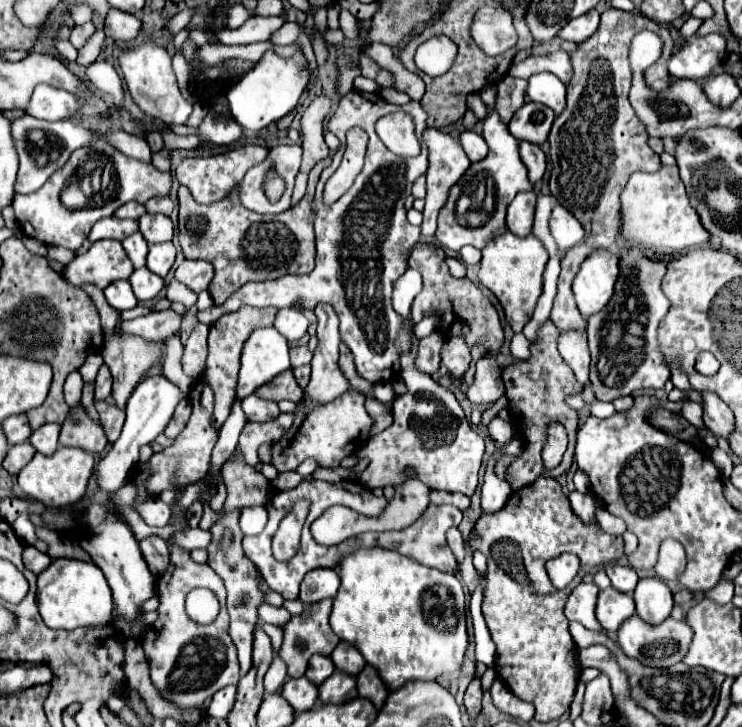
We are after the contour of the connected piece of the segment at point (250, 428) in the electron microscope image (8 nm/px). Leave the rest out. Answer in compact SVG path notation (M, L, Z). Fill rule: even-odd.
M280 413L278 419L268 423L246 423L238 443L246 463L258 465L260 461L256 461L256 449L262 443L276 443L282 437L282 433L286 433L292 427L292 419L294 419L294 413Z

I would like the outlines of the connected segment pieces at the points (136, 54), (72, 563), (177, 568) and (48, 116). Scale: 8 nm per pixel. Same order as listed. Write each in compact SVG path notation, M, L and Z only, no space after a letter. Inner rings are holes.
M144 41L142 45L124 51L118 57L118 65L122 69L126 87L134 99L134 103L148 115L148 117L158 117L164 123L172 123L172 125L182 125L188 115L192 113L192 105L188 101L182 99L178 83L176 83L176 75L172 71L172 57L168 55L168 51L160 45L156 45L154 41Z
M54 559L48 569L38 575L38 609L44 623L52 629L96 627L112 623L112 593L104 573L90 561Z
M172 547L170 567L162 579L158 579L160 617L148 629L142 647L150 663L152 683L162 697L178 707L204 705L216 691L234 685L234 643L228 635L226 598L222 579L206 563L194 563L186 551ZM194 587L208 587L218 595L220 615L212 625L198 625L184 611L182 599L186 599L188 591Z
M38 85L34 89L32 101L26 113L46 119L46 121L62 121L62 119L80 119L76 109L80 109L80 99L66 93L64 89L56 89L50 85Z

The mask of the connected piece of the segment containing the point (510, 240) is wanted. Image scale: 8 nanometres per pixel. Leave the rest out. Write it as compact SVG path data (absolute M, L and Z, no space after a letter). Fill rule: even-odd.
M506 233L496 237L482 249L478 279L486 289L490 289L498 297L500 305L504 307L506 321L514 333L520 333L534 313L536 301L542 293L542 273L544 273L546 261L548 261L548 253L542 241L538 241L534 235L528 235L522 239L512 233Z

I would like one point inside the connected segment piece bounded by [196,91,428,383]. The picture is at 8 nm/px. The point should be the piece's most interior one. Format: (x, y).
(362, 241)

